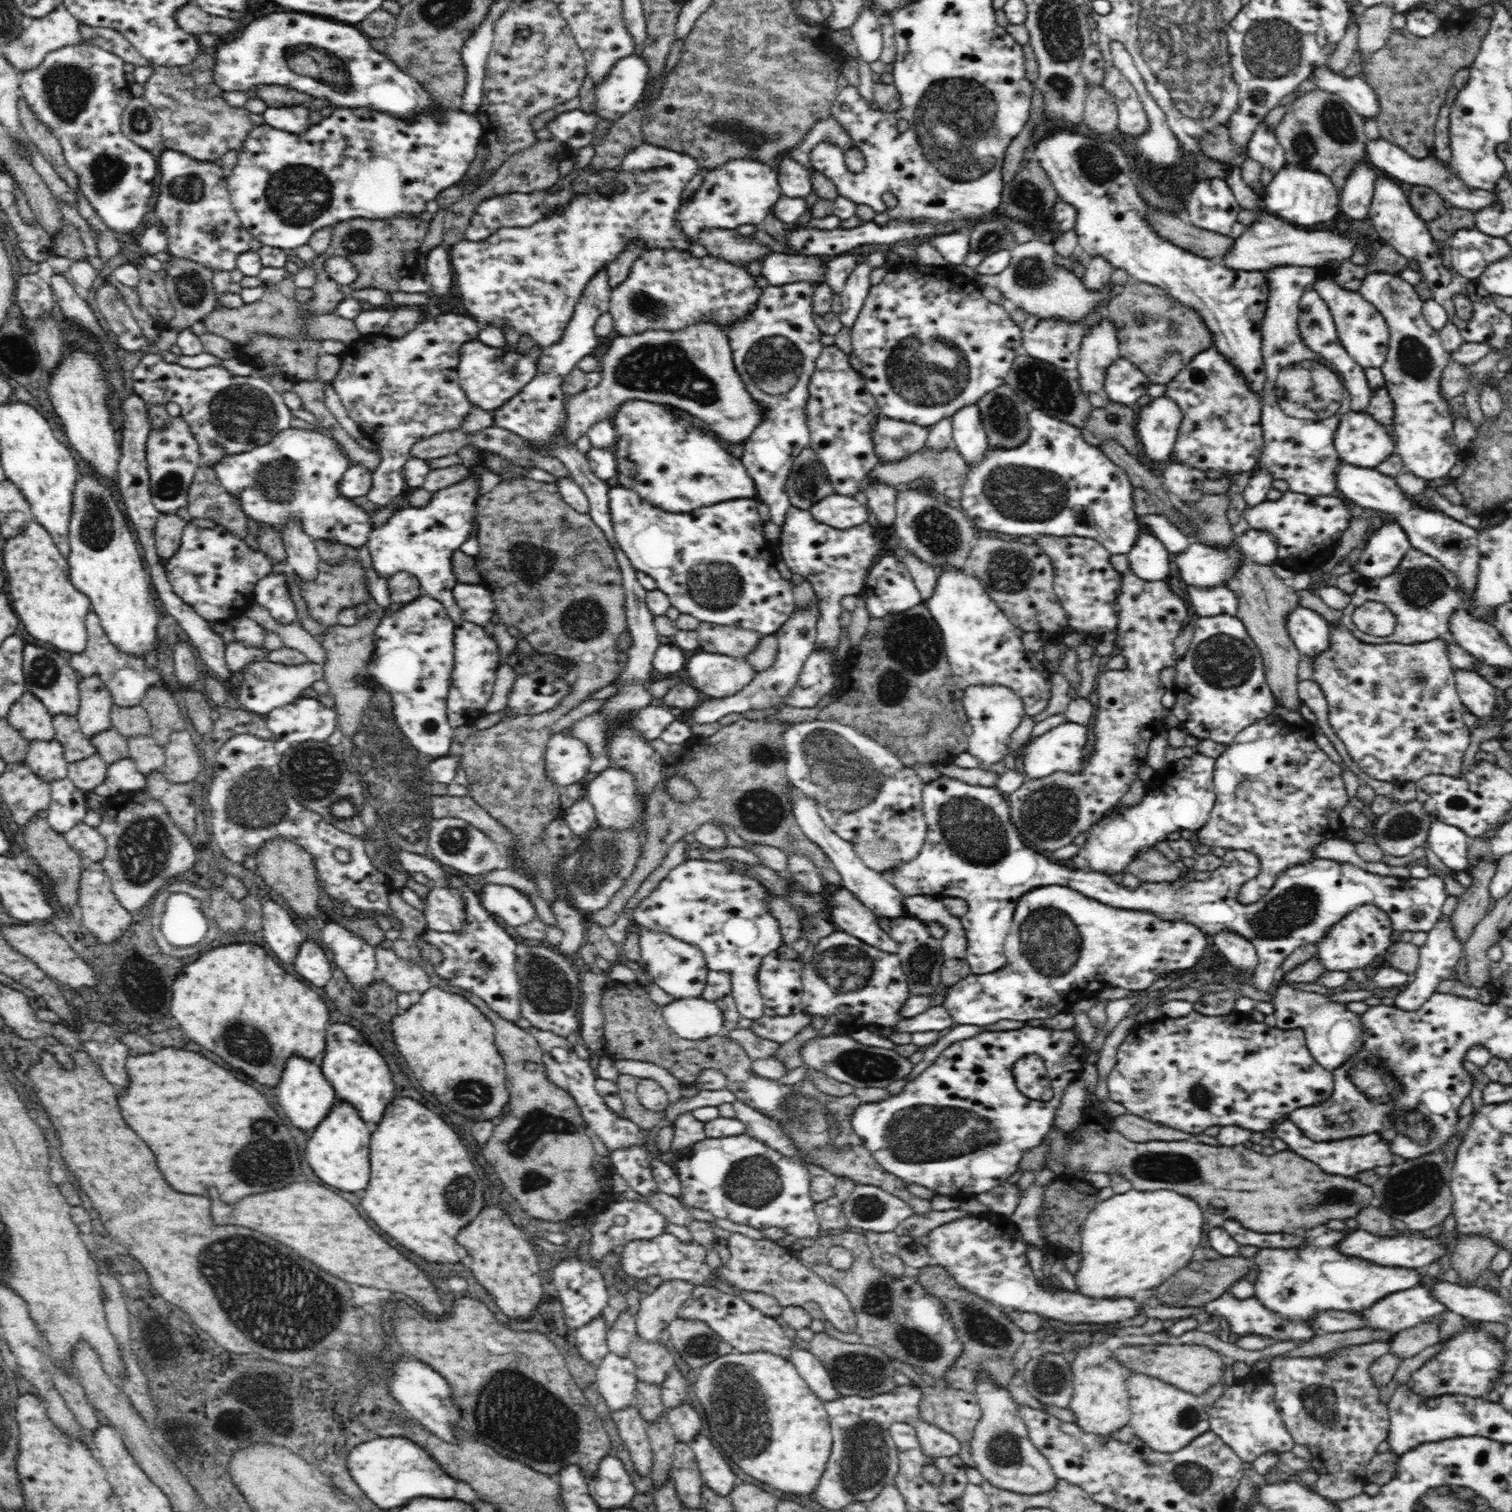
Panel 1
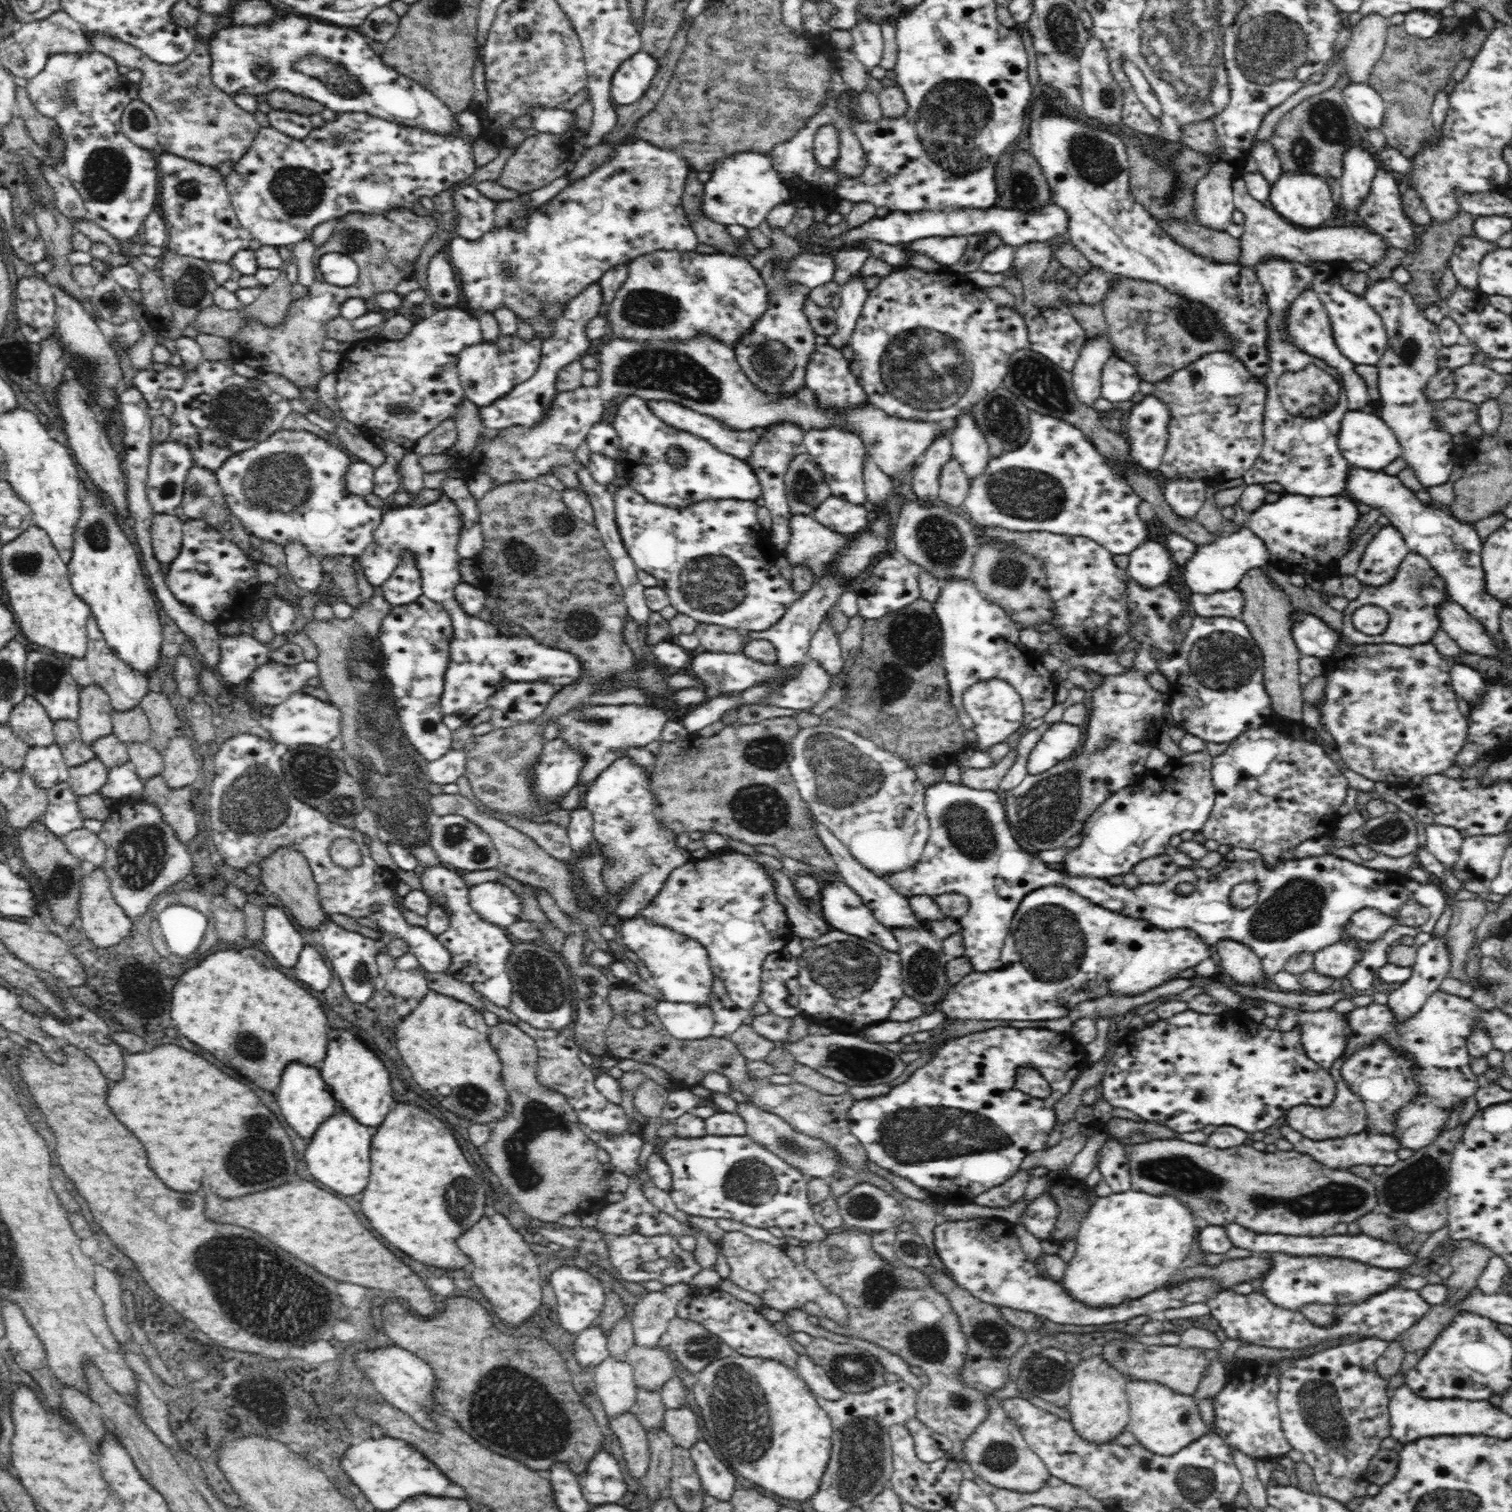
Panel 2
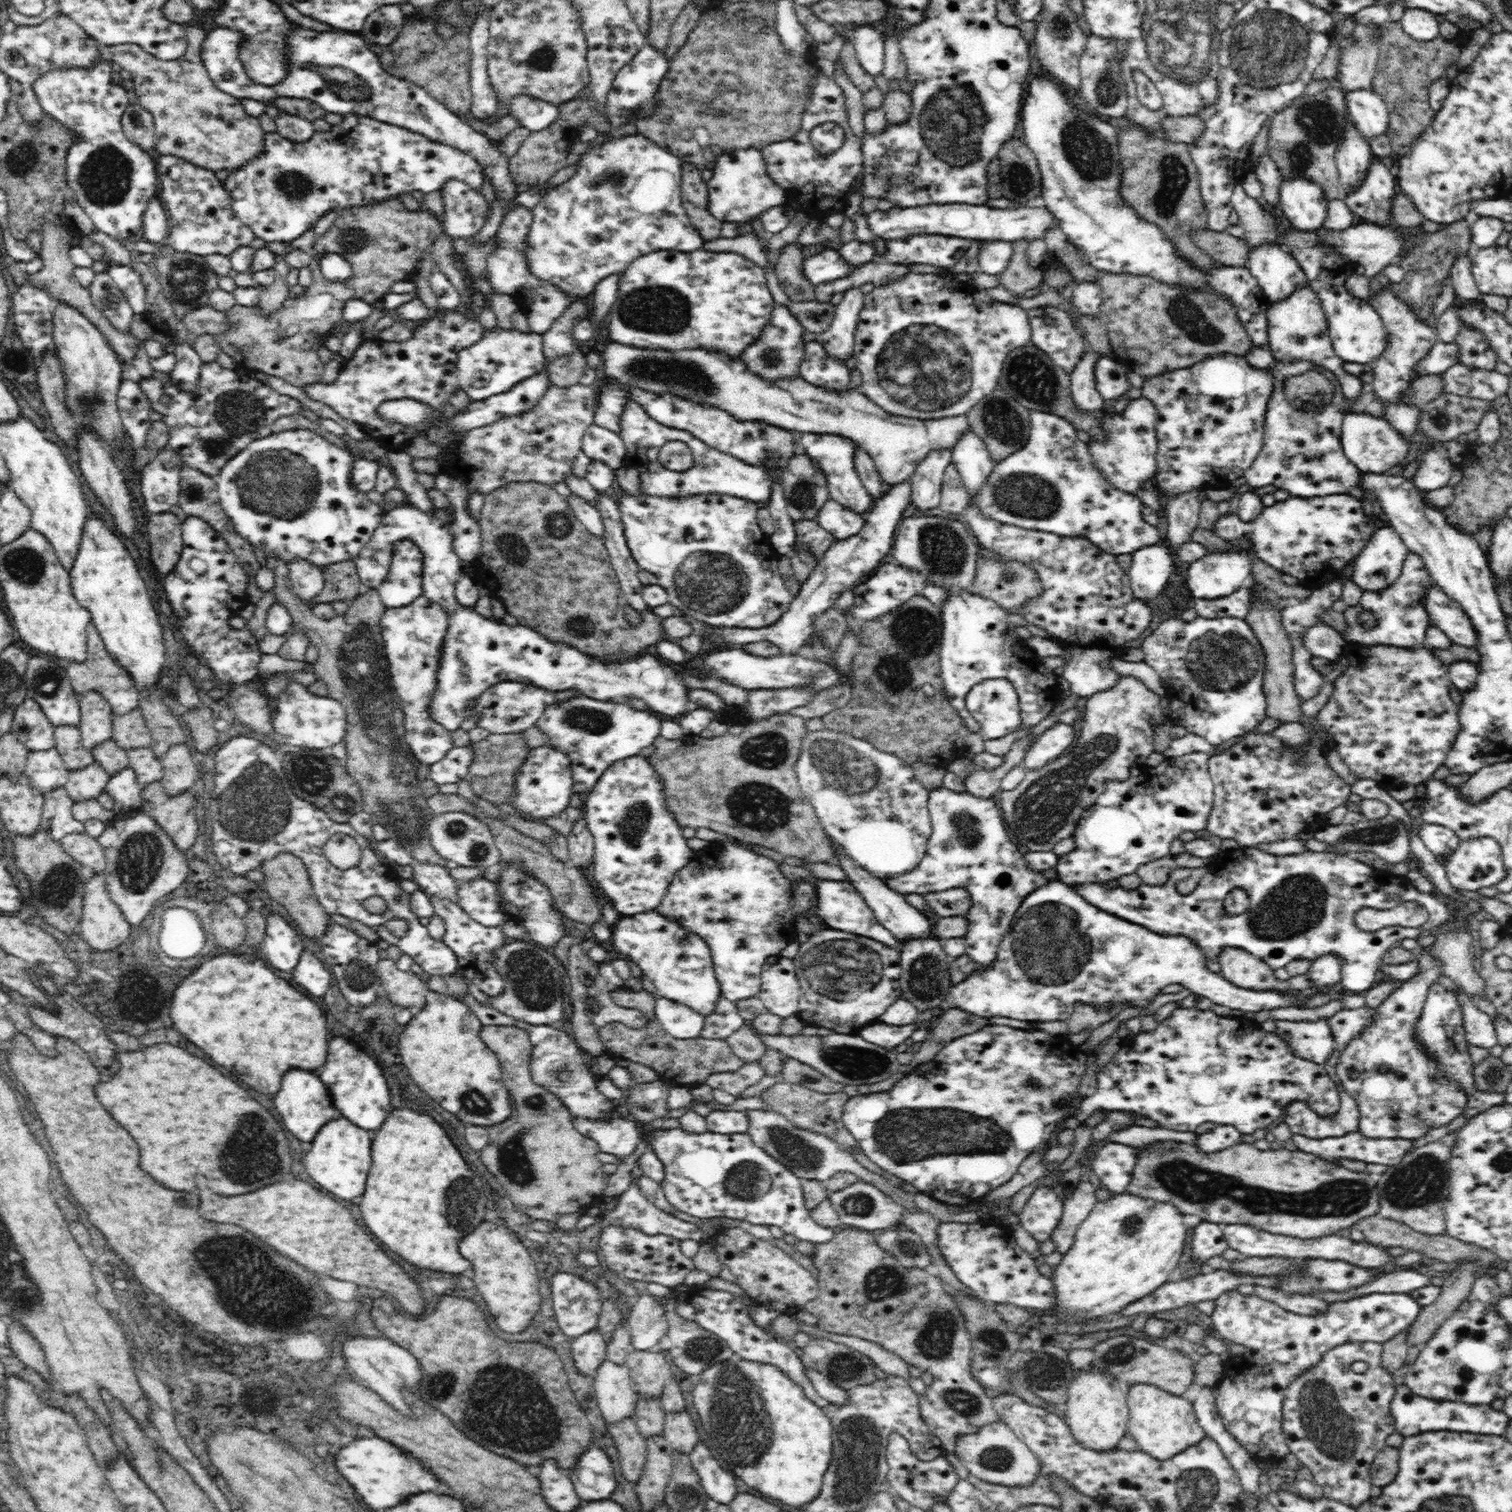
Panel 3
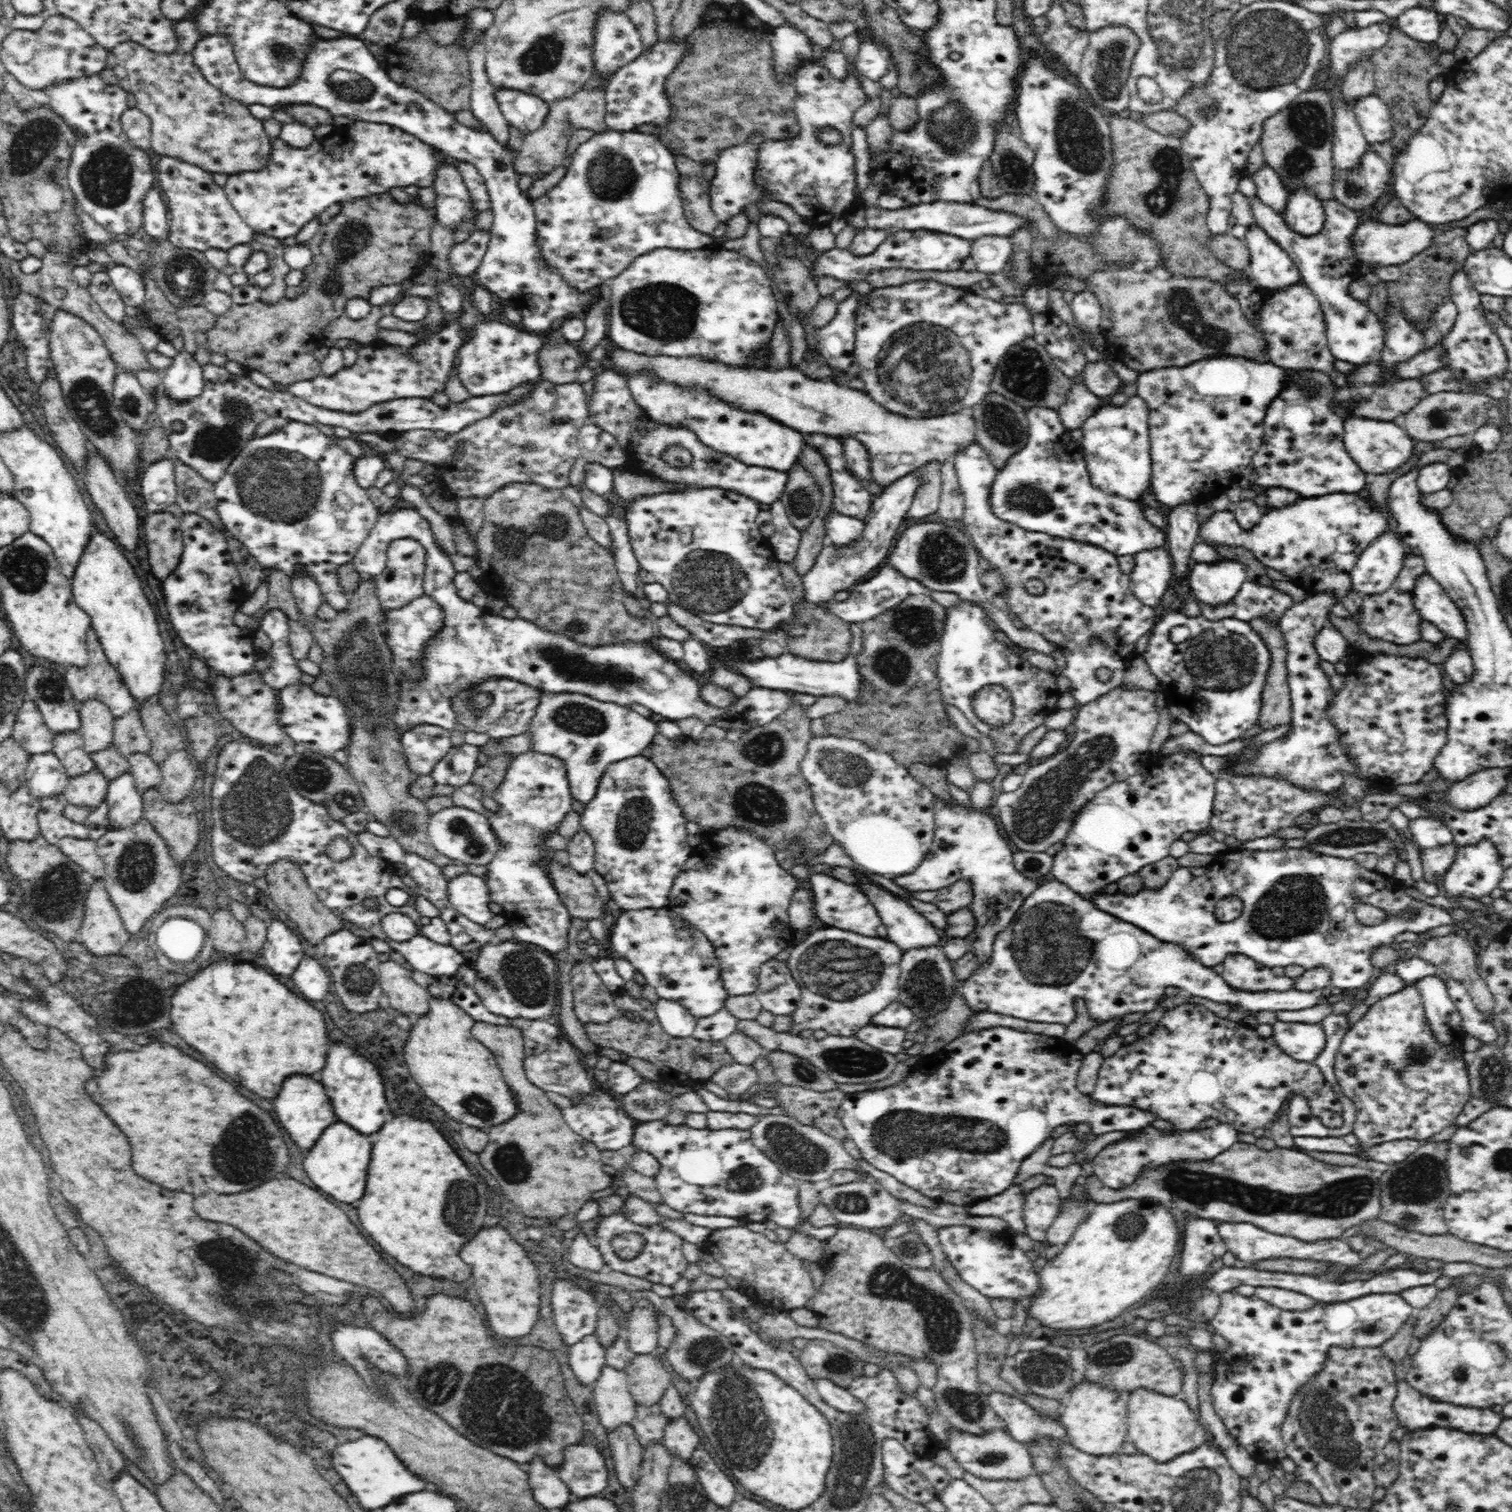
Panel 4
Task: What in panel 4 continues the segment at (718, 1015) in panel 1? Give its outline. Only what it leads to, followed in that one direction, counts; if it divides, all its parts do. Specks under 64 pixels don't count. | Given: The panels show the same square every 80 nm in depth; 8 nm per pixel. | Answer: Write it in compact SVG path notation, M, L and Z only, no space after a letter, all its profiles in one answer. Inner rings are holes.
M659 998L655 1003L655 1015L662 1028L672 1038L692 1037L698 1018L688 1012L678 1001Z

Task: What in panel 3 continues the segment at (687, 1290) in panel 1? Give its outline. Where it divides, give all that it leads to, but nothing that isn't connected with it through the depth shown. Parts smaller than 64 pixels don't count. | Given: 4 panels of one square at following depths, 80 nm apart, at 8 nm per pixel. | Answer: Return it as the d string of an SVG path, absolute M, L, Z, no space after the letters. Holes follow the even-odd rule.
M674 1288L671 1291L665 1297L643 1295L631 1307L626 1325L635 1350L649 1351L650 1348L656 1347L662 1336L667 1334L669 1324L665 1310L658 1301L678 1296Z

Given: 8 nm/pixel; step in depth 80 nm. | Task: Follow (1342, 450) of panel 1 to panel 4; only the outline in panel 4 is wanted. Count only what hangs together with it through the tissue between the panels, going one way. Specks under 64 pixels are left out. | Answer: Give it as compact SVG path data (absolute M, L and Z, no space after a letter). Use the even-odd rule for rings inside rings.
M1354 416L1344 420L1343 441L1348 454L1366 473L1390 474L1413 456L1415 440L1397 421L1383 421Z

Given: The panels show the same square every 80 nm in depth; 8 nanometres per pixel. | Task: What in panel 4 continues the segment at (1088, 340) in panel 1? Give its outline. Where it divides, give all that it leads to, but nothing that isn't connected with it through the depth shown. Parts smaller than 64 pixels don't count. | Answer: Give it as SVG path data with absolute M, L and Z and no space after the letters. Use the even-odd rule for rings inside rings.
M1081 374L1072 378L1071 390L1065 403L1056 410L1061 423L1070 431L1080 428L1085 420L1092 416L1100 406L1099 396L1090 392L1081 380Z

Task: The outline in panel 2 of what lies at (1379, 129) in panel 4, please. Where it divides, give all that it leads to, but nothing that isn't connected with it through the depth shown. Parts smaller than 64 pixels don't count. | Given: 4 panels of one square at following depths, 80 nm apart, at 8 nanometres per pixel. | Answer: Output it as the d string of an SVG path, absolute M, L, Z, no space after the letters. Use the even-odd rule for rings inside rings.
M1350 82L1343 89L1342 97L1344 97L1344 101L1351 109L1354 120L1365 131L1380 128L1382 118L1385 116L1385 104L1383 98L1370 84Z

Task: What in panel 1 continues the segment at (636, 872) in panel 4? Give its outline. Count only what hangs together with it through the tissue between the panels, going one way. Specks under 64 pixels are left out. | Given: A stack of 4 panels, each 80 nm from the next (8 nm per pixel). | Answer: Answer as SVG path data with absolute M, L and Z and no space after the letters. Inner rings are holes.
M610 767L598 773L585 789L586 796L590 799L595 810L596 825L601 828L614 830L628 830L636 822L645 818L643 795L638 793L634 775L620 767Z

